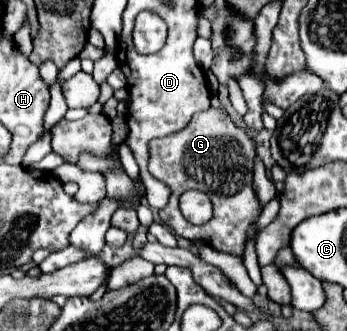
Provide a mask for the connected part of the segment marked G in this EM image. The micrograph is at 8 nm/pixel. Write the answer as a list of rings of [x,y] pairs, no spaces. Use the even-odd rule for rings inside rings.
[[[210,108],[206,112],[198,112],[184,130],[164,138],[154,138],[152,142],[148,142],[148,148],[150,174],[166,182],[172,190],[170,202],[160,210],[162,222],[182,238],[188,238],[192,242],[204,240],[214,250],[242,256],[248,226],[258,220],[262,210],[260,200],[252,190],[252,160],[256,156],[256,150],[254,140],[248,136],[248,132],[238,128],[224,110]],[[186,190],[200,190],[208,194],[214,206],[212,220],[196,226],[182,216],[178,198]]]

